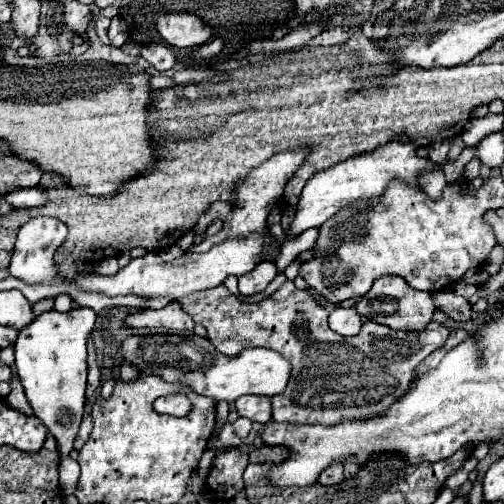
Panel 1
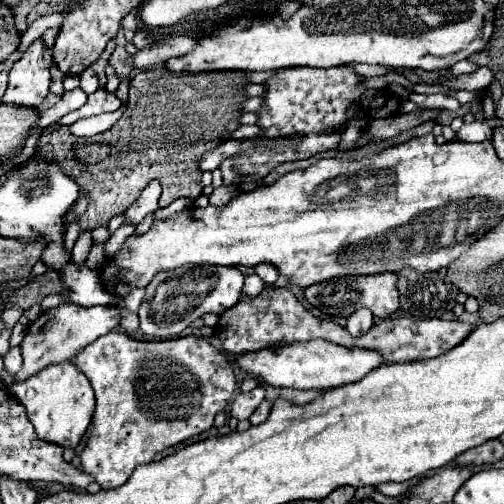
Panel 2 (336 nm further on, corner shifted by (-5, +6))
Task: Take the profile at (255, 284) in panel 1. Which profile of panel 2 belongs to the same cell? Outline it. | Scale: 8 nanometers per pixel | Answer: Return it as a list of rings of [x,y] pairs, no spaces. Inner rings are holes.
[[[189,264],[183,268],[175,268],[175,272],[159,272],[159,276],[149,282],[143,304],[139,308],[141,330],[147,336],[155,338],[175,338],[203,314],[223,314],[227,308],[239,302],[243,280],[245,274],[235,266]]]

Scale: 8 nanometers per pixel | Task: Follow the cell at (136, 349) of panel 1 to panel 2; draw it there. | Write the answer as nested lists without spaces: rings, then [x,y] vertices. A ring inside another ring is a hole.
[[[309,340],[309,342],[293,342],[293,344],[249,352],[239,356],[237,362],[241,370],[263,378],[267,384],[275,388],[329,390],[361,380],[371,370],[383,364],[383,356],[381,352],[375,352],[371,348],[345,348],[327,340]]]

